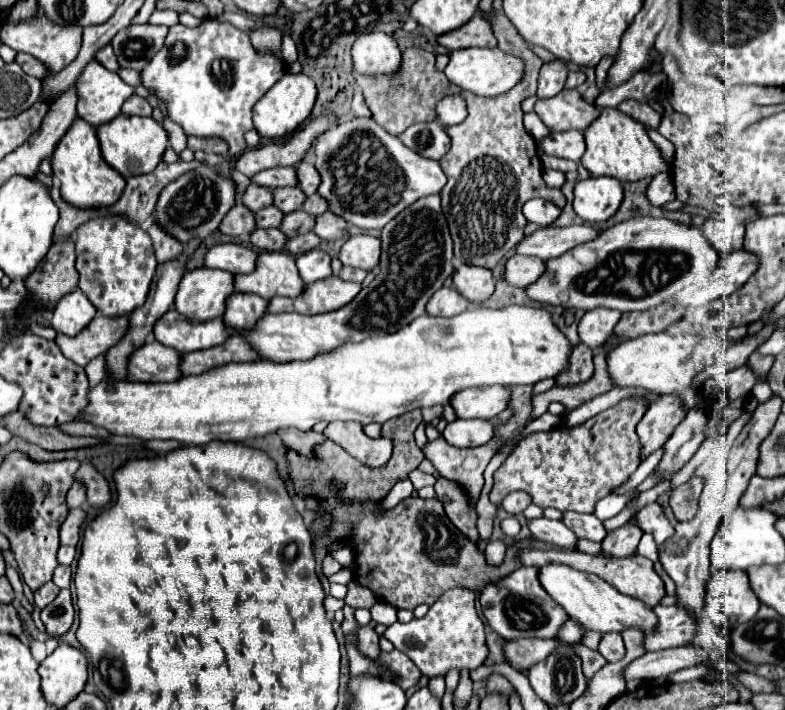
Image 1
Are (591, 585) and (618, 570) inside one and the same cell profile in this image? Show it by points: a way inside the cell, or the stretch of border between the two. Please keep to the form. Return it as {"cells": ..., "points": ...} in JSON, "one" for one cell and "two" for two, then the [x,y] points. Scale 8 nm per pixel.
{"cells":"two","points":[[558,564],[567,565],[578,571],[594,573],[594,575],[607,581],[613,588],[616,588],[617,592],[643,602]]}

